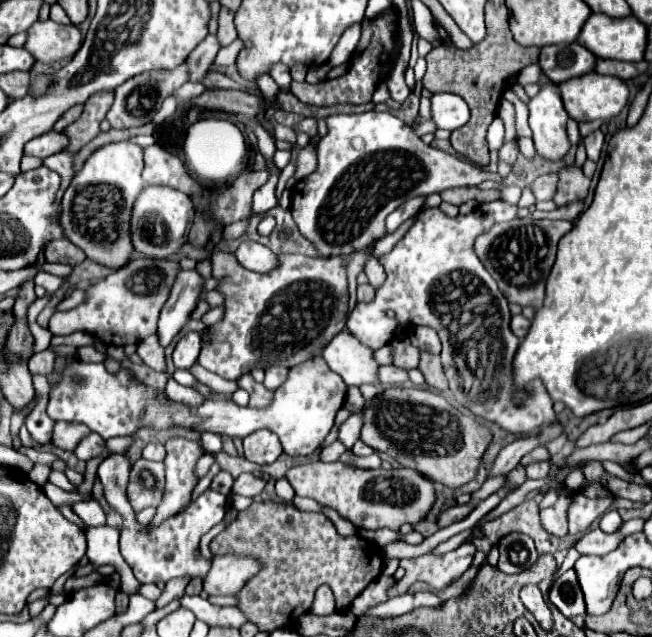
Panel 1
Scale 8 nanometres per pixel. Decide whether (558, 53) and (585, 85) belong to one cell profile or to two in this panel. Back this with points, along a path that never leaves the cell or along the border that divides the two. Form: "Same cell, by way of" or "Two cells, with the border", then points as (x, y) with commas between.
Two cells, with the border (557, 85), (560, 84), (560, 82), (570, 80), (570, 78), (579, 78), (580, 76), (588, 75), (588, 72), (595, 71)

